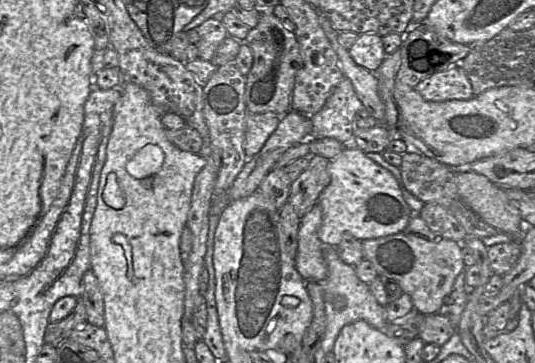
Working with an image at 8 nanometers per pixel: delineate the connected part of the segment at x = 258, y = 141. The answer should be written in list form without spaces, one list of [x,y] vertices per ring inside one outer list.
[[[272,112],[247,113],[245,121],[244,149],[247,158],[258,154],[265,142],[276,130],[281,118]]]

